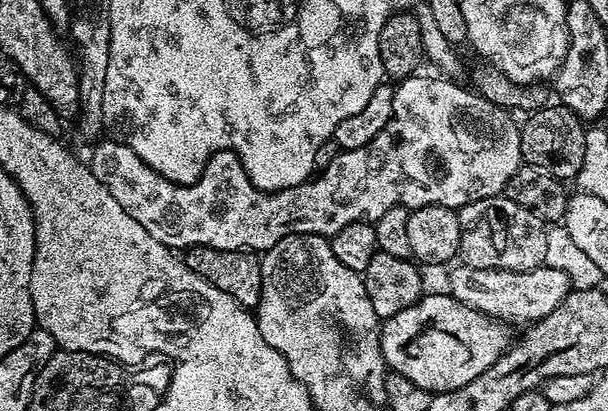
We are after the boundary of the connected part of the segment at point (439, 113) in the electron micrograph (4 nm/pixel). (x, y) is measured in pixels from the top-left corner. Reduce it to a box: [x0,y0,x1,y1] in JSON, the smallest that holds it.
[87,73,523,253]

